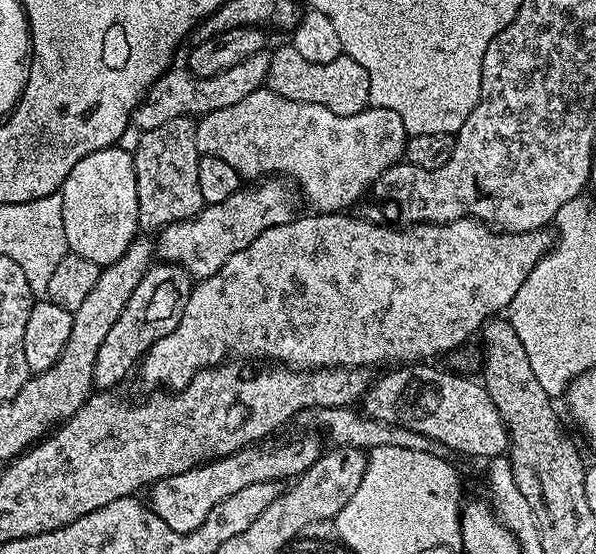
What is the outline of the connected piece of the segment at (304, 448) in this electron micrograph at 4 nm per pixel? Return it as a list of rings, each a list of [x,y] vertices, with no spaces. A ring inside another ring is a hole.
[[[294,438],[283,446],[263,446],[255,444],[245,450],[237,450],[235,454],[225,454],[223,458],[207,460],[201,466],[193,466],[188,472],[173,474],[161,478],[149,487],[148,505],[151,510],[176,532],[192,532],[208,520],[208,512],[220,504],[220,500],[228,500],[232,492],[240,492],[240,488],[248,488],[248,484],[261,482],[281,483],[282,478],[301,479],[302,473],[324,452],[324,445],[318,438]]]

